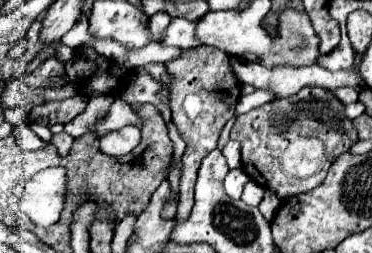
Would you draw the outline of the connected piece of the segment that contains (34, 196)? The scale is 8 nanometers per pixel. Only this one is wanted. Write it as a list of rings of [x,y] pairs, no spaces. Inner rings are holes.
[[[47,168],[35,174],[23,188],[21,210],[37,224],[51,226],[59,220],[65,198],[65,170]]]

